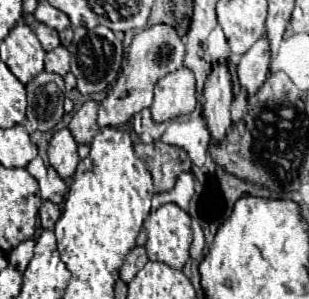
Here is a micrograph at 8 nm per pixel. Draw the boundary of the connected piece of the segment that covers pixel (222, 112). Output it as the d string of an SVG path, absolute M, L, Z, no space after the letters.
M226 64L216 66L204 86L204 120L214 142L222 142L230 130L232 106L232 76Z

